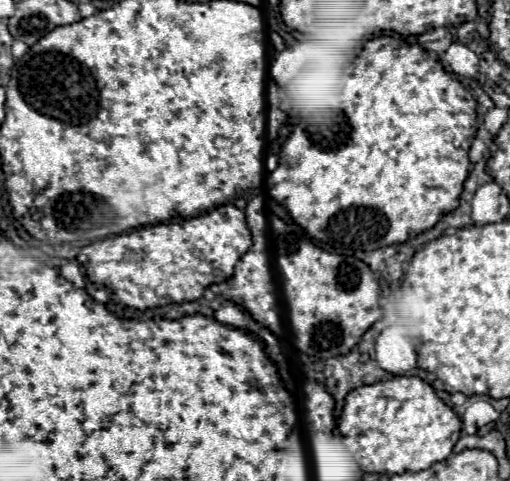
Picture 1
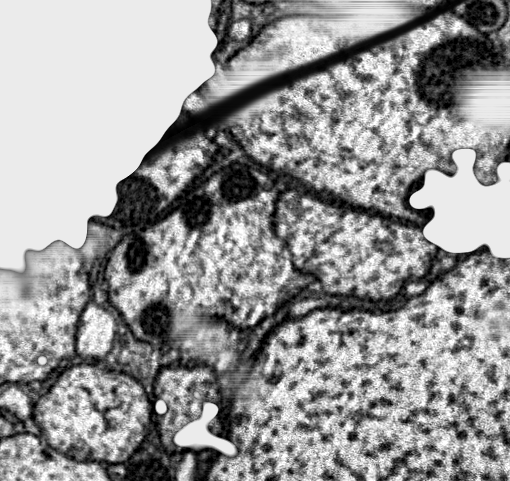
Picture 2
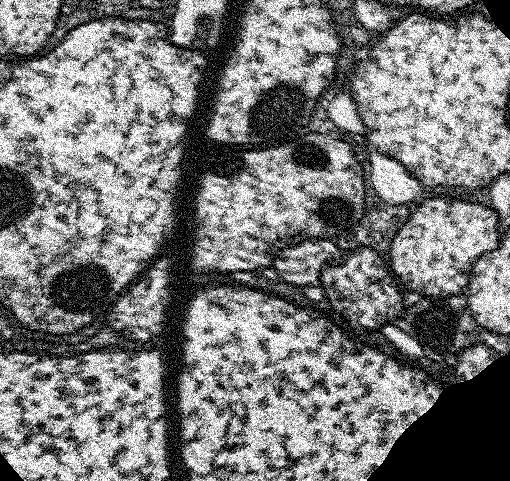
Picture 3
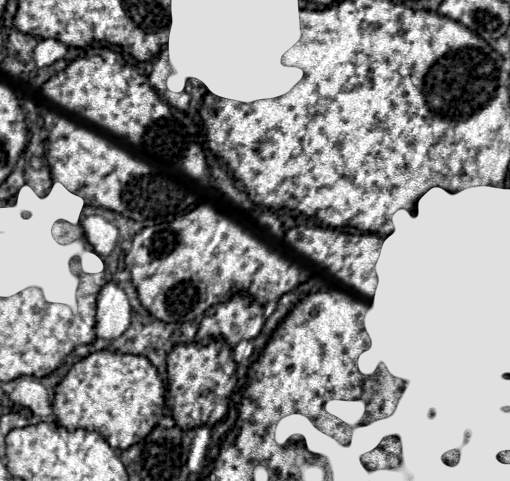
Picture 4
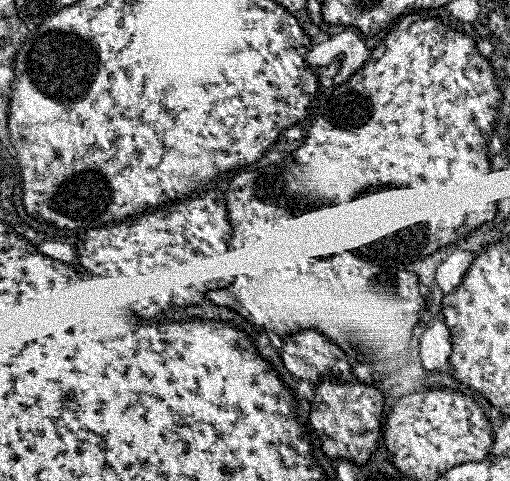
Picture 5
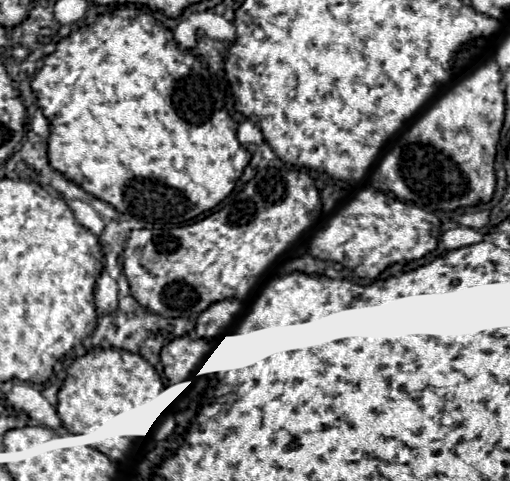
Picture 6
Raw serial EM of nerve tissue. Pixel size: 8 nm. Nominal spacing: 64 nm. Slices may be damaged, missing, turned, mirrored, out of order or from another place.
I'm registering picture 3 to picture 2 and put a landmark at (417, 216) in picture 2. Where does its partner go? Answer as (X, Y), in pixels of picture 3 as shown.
(115, 293)

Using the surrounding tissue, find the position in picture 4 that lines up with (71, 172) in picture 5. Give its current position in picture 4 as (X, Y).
(453, 184)

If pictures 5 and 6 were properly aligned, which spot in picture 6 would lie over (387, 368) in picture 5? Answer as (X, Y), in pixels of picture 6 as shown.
(154, 327)

